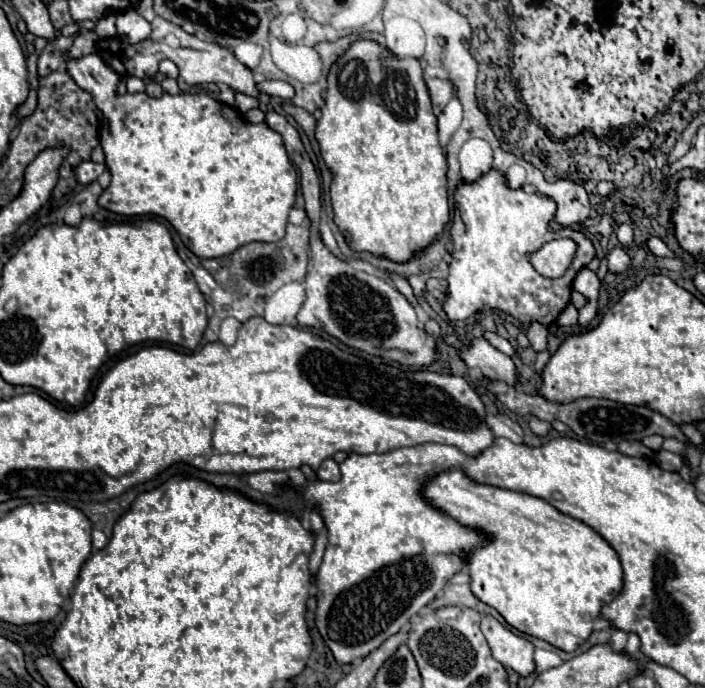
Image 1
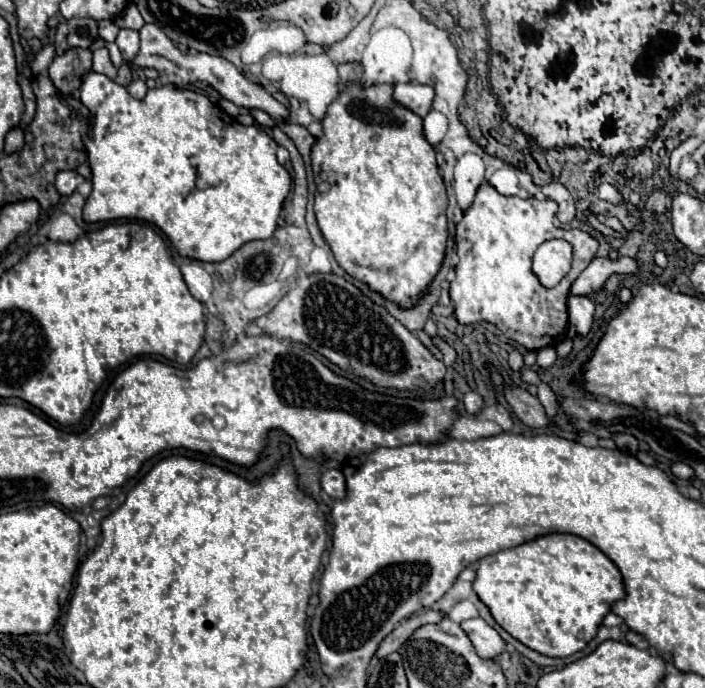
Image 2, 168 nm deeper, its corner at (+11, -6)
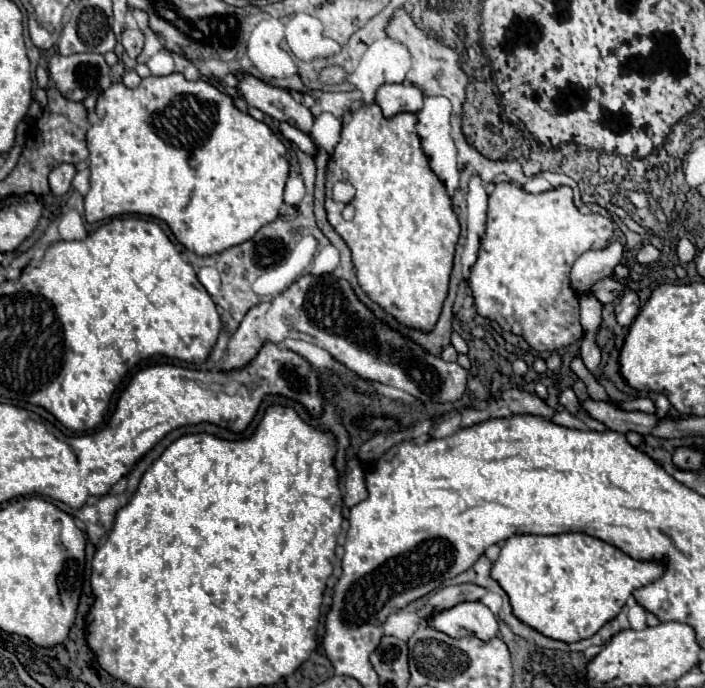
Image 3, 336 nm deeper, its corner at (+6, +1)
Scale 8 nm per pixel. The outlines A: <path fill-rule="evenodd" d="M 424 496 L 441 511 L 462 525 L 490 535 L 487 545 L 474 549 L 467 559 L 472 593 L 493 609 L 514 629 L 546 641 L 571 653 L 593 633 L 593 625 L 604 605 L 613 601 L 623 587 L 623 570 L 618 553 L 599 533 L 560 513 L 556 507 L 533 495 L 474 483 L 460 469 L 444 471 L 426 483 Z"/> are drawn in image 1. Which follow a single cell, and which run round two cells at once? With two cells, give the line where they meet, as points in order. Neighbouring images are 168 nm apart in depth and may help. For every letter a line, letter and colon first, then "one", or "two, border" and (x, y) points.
A: one

